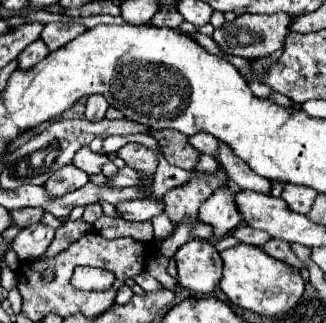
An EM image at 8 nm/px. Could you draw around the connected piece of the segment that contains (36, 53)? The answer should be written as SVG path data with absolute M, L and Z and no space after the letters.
M37 39L31 45L27 45L23 49L23 53L19 55L19 67L21 69L29 69L29 67L37 65L41 59L45 59L47 55L49 55L49 47L45 45L43 39Z

